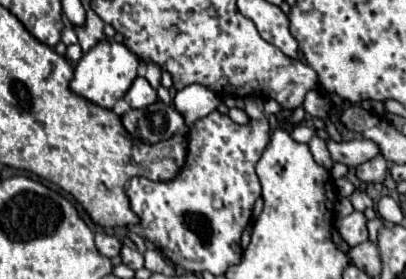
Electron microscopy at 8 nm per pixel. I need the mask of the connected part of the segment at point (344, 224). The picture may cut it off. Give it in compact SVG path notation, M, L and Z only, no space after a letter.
M352 212L346 218L340 218L336 222L336 228L340 232L340 236L350 244L350 246L358 246L364 240L368 240L368 230L366 230L366 218L360 212Z

